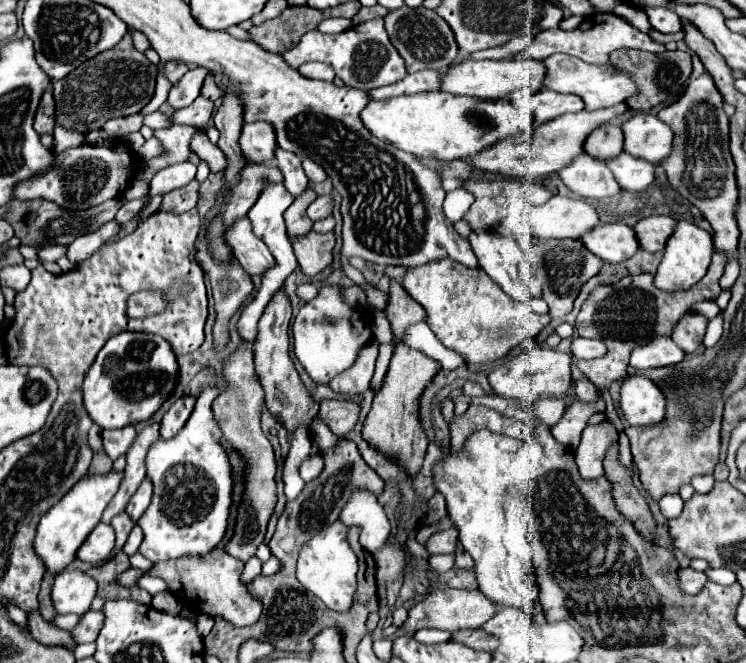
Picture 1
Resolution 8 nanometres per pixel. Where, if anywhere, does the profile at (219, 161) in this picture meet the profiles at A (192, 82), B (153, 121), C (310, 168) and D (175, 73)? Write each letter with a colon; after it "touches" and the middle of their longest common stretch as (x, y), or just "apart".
A: apart
B: apart
C: apart
D: apart

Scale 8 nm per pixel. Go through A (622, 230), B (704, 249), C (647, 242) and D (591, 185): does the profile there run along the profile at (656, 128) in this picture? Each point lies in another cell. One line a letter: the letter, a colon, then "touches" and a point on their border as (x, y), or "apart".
A: apart
B: apart
C: apart
D: apart

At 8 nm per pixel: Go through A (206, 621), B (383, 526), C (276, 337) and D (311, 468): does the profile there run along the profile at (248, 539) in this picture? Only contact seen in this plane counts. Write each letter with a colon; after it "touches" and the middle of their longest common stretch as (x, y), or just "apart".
A: apart
B: apart
C: touches (256, 374)
D: apart

